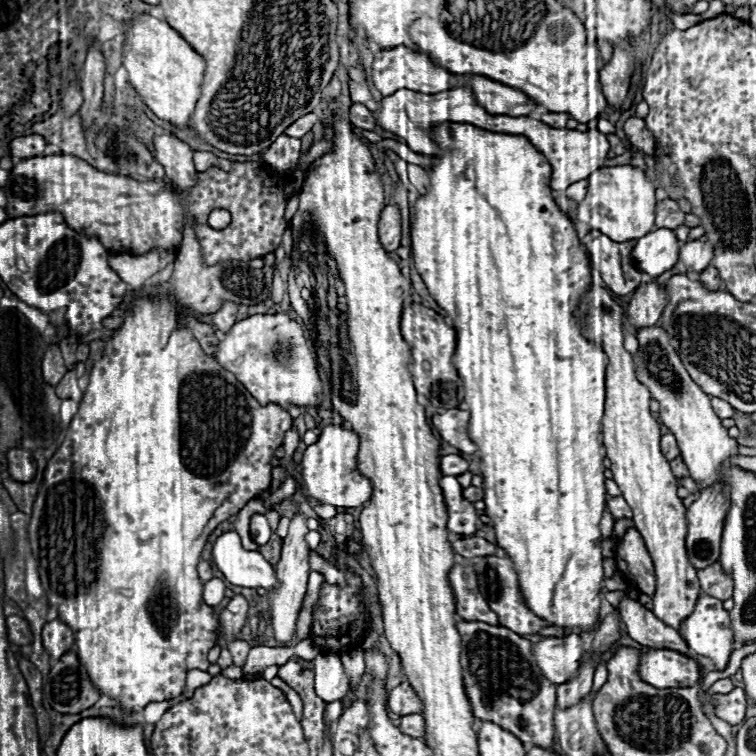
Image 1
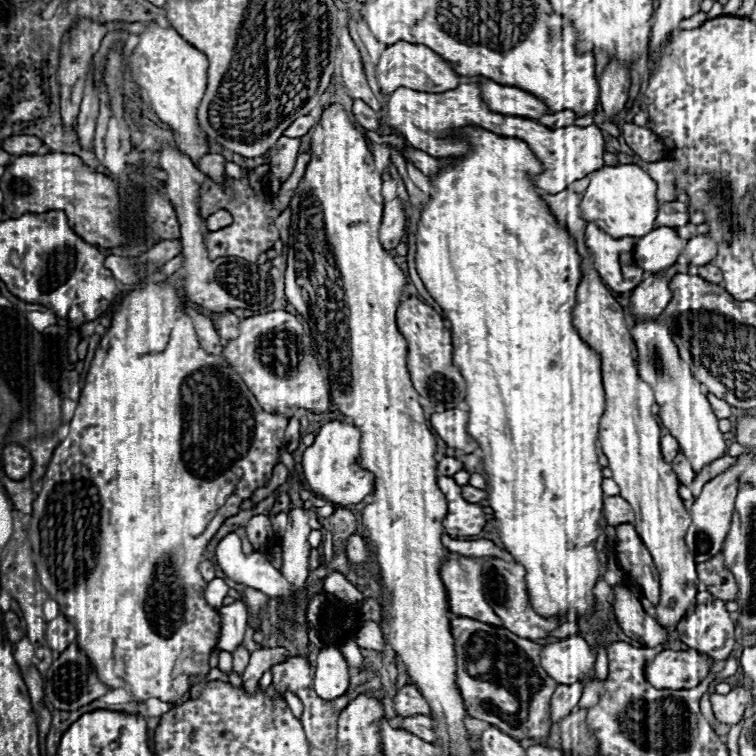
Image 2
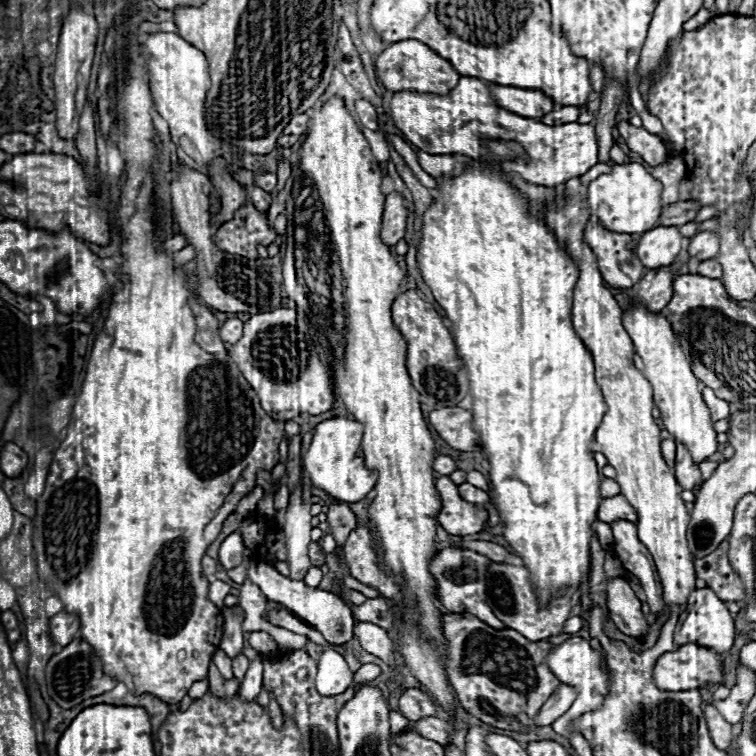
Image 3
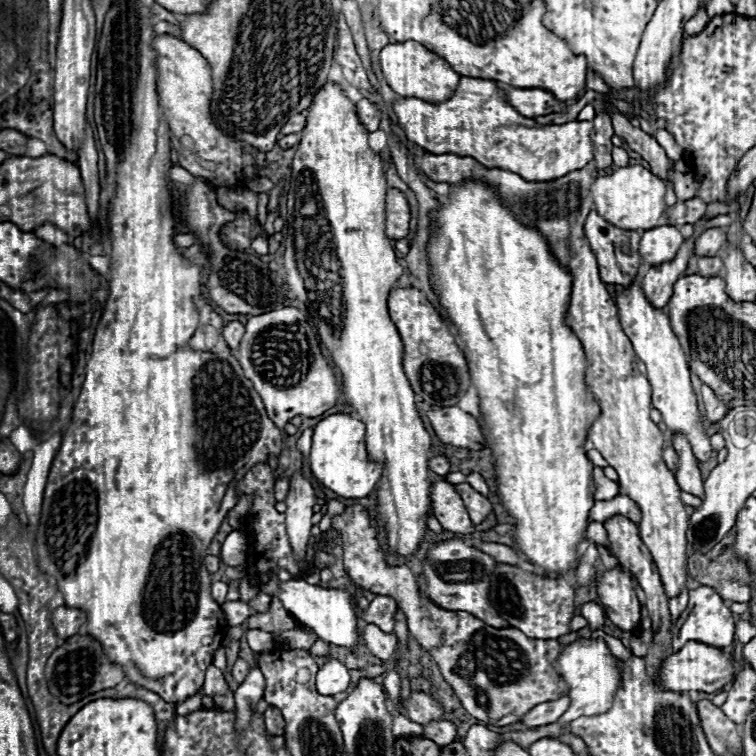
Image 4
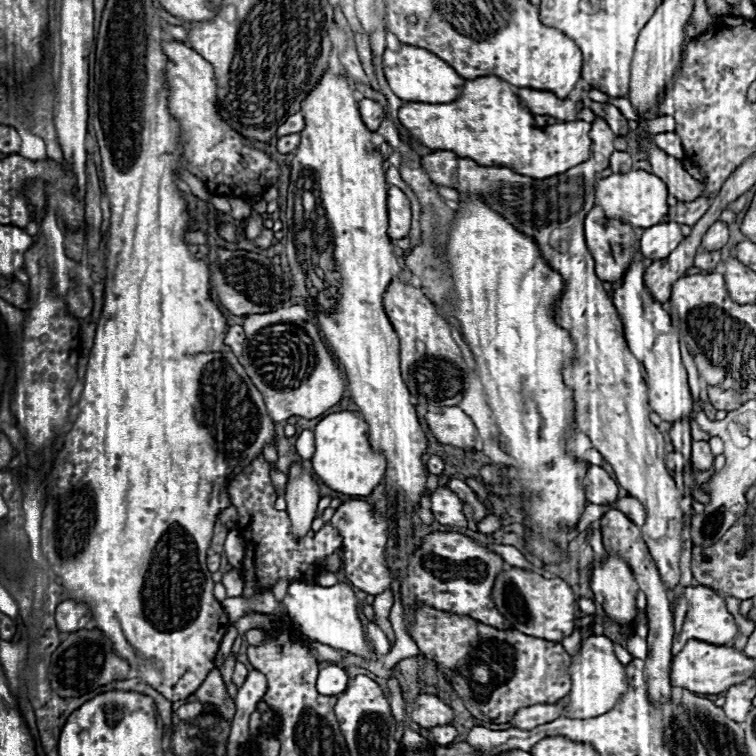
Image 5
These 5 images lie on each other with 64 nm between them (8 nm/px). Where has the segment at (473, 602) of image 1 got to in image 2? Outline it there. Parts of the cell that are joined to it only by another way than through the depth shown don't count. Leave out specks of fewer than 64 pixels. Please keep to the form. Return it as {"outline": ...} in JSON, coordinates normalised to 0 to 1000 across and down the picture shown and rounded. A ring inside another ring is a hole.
{"outline":[[[598,733],[587,743],[582,762],[593,780],[601,815],[627,817],[651,828],[661,828],[661,817],[656,817],[653,807],[646,802],[638,786],[635,741]]]}

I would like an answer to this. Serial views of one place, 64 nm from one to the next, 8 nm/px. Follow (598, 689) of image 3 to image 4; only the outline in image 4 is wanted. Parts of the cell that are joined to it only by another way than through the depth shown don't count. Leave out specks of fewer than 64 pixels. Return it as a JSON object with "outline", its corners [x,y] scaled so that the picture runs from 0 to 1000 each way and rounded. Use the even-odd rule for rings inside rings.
{"outline":[[[765,844],[754,852],[746,852],[741,868],[733,873],[733,884],[751,902],[757,923],[754,937],[738,950],[743,966],[751,960],[751,955],[767,947],[796,944],[799,939],[804,939],[804,934],[810,934],[810,918],[815,915],[815,907],[820,907],[820,894],[815,892],[815,873],[796,844],[791,847]]]}

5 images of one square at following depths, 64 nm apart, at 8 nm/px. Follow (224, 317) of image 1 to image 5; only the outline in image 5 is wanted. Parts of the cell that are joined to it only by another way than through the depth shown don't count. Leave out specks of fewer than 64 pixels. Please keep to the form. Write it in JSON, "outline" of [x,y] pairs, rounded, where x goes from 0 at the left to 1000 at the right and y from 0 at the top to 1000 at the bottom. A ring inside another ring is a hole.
{"outline":[[[310,429],[299,439],[299,455],[307,460],[310,468],[320,468],[320,455],[323,455],[323,437],[317,429]]]}

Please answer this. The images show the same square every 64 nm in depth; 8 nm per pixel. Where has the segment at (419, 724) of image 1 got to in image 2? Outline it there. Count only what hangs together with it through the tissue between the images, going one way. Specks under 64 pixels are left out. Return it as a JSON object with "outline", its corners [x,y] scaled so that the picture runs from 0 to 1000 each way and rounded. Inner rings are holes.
{"outline":[[[540,947],[540,950],[532,950],[532,966],[542,968],[542,971],[550,971],[553,976],[563,979],[563,981],[574,981],[577,979],[577,971],[574,971],[574,952],[566,950],[566,947]]]}

